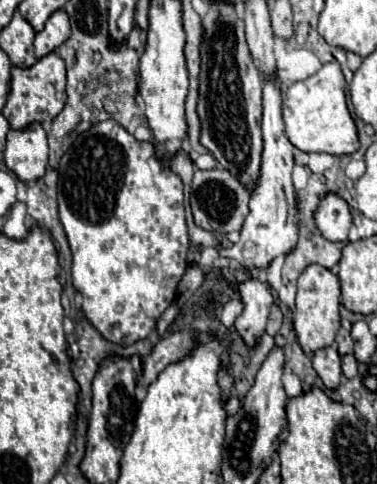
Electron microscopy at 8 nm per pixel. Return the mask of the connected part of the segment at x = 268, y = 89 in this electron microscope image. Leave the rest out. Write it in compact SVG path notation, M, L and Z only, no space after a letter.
M279 80L263 82L263 162L261 162L261 176L251 194L249 202L249 216L245 218L241 240L227 250L227 258L239 262L245 270L265 270L273 258L289 254L297 246L297 220L295 220L295 190L291 182L291 168L293 168L293 144L285 136L285 126L281 118L281 94L279 94Z

